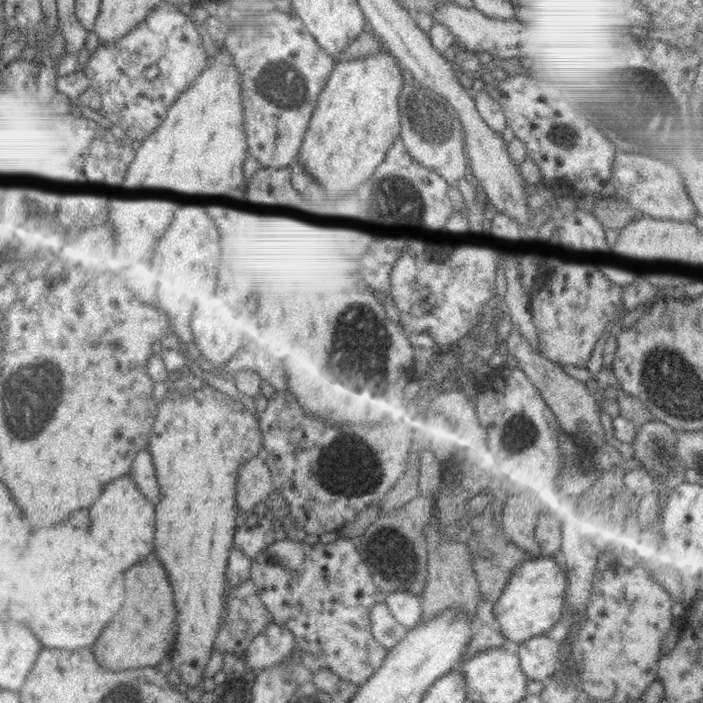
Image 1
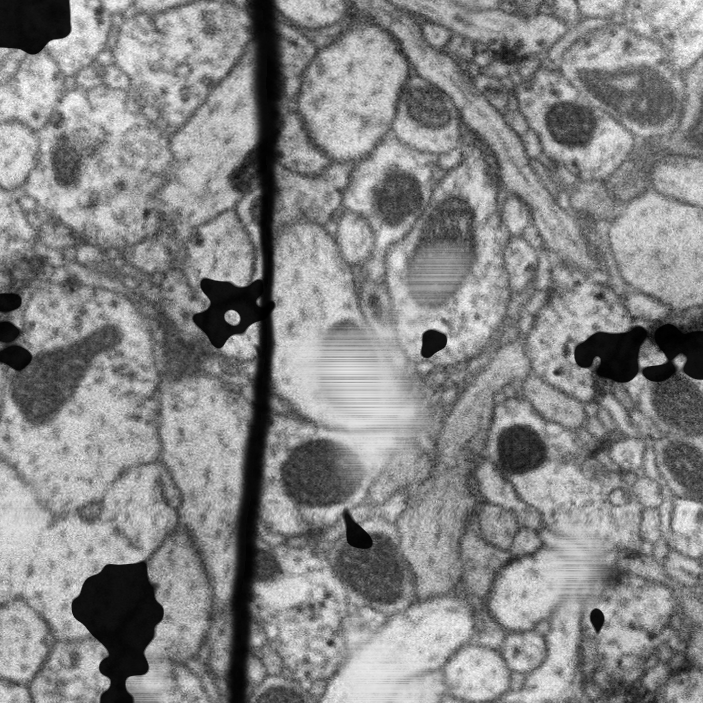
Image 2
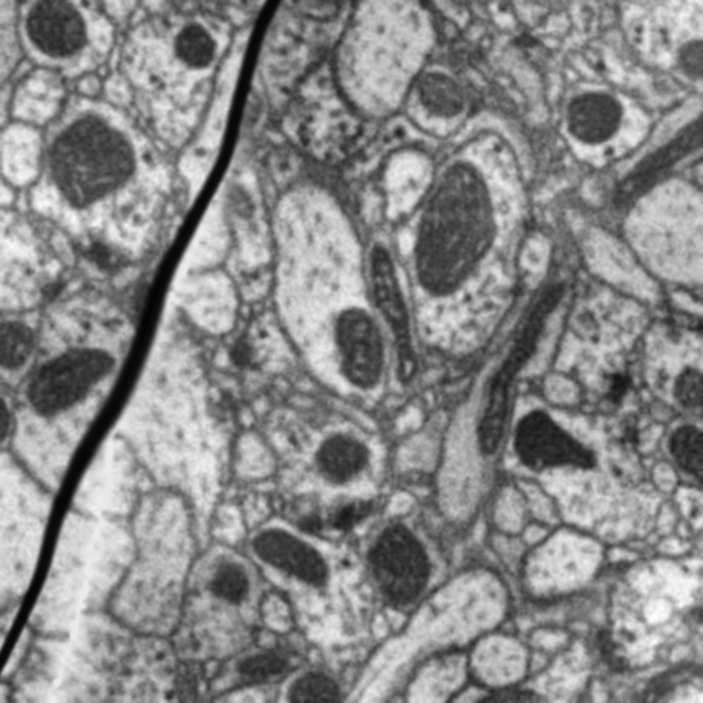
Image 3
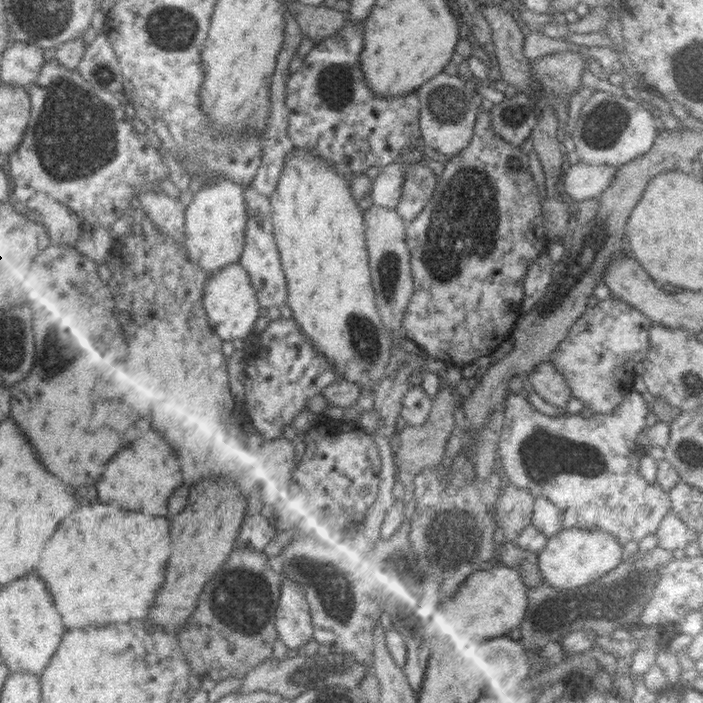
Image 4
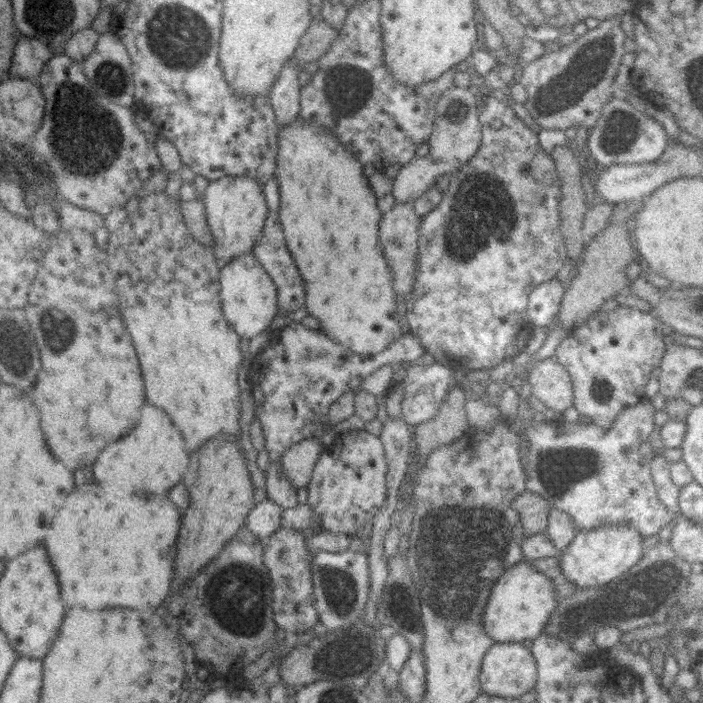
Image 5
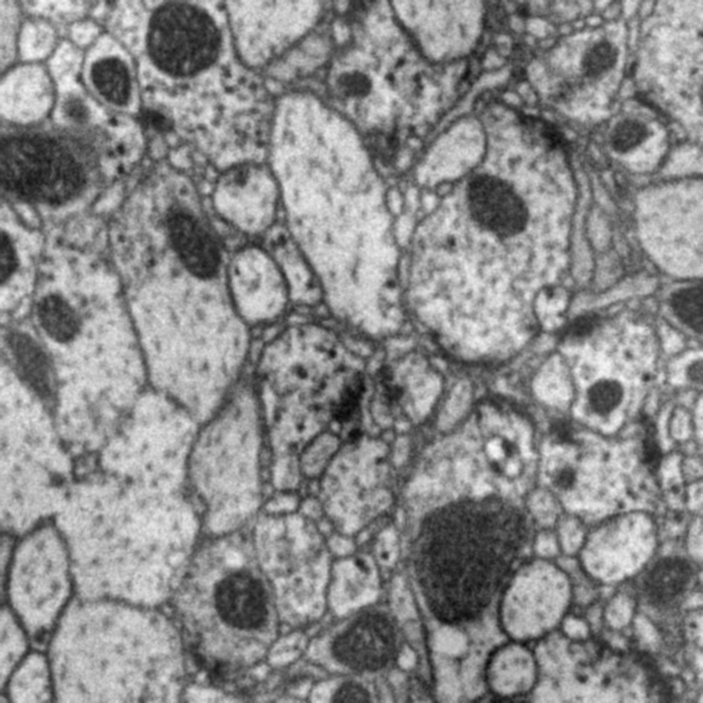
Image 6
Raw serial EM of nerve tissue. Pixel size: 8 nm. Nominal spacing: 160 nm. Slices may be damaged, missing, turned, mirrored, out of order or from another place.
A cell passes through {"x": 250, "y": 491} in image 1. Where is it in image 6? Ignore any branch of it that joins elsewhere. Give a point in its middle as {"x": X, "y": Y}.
{"x": 314, "y": 461}

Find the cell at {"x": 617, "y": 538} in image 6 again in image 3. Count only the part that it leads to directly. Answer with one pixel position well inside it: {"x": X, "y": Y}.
{"x": 565, "y": 564}

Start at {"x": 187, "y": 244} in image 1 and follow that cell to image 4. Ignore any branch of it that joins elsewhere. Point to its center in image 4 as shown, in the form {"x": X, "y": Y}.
{"x": 215, "y": 229}

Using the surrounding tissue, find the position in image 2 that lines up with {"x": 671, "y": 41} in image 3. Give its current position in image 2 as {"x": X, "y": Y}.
{"x": 663, "y": 52}

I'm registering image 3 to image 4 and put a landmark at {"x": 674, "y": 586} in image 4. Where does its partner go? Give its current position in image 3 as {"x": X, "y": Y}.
{"x": 679, "y": 581}

